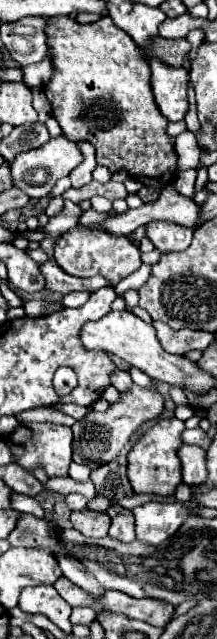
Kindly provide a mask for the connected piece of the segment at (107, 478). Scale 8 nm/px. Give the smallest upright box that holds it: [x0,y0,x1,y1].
[88,455,132,511]

